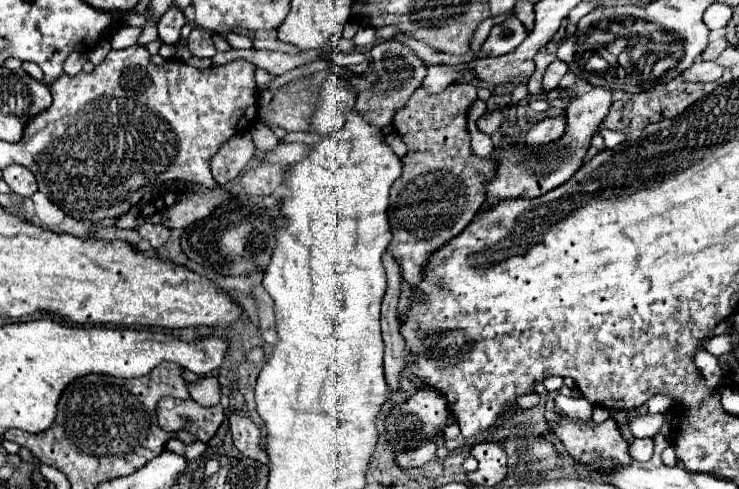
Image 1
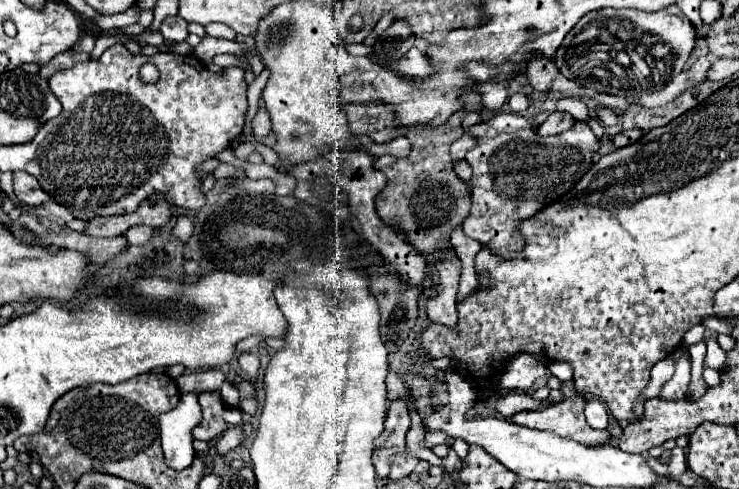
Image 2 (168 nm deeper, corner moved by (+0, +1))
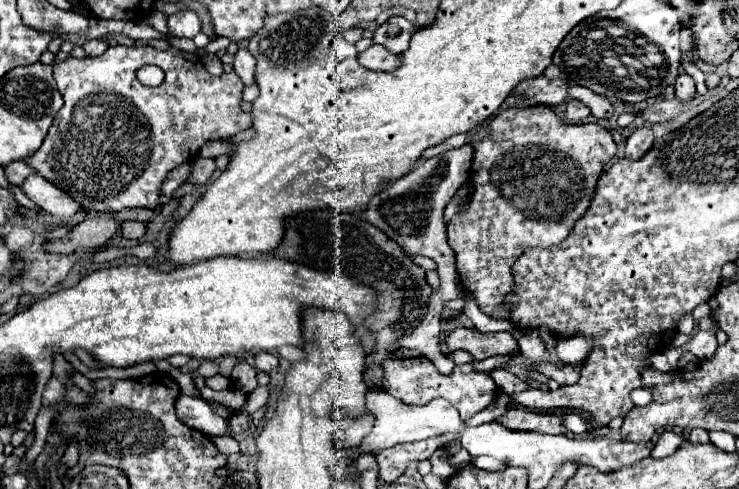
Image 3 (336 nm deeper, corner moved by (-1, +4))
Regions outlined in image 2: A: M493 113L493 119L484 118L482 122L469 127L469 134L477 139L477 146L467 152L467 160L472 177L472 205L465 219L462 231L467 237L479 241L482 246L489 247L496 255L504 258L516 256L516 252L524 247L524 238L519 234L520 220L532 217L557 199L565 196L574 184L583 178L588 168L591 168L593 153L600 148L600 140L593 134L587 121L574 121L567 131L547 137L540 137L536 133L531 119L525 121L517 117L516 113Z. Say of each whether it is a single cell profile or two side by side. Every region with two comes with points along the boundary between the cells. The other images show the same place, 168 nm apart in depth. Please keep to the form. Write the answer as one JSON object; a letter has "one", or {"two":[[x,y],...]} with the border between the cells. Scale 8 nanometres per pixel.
{"A":"one"}

